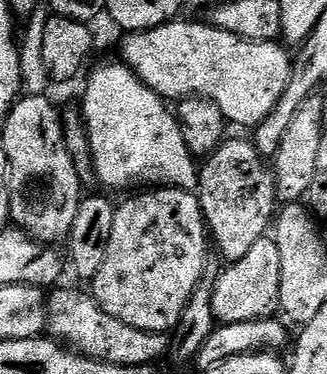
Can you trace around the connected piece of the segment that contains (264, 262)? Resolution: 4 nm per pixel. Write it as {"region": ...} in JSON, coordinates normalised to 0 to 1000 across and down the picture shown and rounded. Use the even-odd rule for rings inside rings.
{"region":[[[804,636],[783,644],[746,690],[716,706],[694,703],[682,717],[667,751],[651,751],[642,786],[642,826],[651,829],[667,866],[771,861],[841,842],[853,821],[856,676],[835,639]]]}

